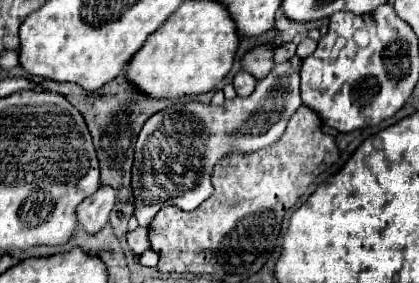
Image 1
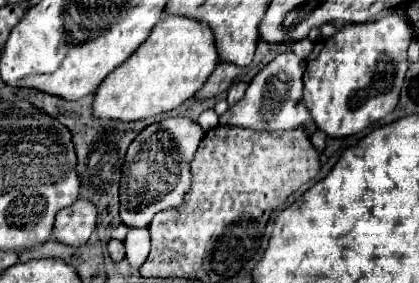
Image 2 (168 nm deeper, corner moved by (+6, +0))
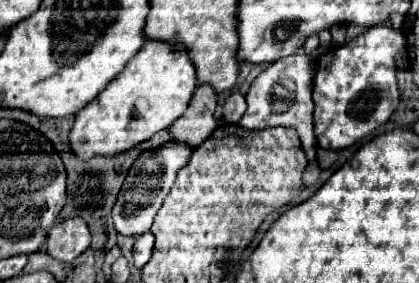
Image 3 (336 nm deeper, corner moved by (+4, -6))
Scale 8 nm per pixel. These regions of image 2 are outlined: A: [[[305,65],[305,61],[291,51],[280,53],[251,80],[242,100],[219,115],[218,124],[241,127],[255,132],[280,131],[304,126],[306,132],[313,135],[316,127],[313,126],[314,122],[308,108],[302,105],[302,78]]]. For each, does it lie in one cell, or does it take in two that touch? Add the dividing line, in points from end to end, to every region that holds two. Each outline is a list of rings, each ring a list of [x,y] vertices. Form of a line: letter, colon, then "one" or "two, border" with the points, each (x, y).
A: one

